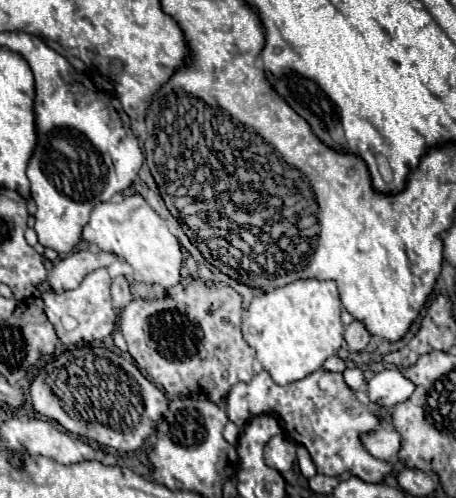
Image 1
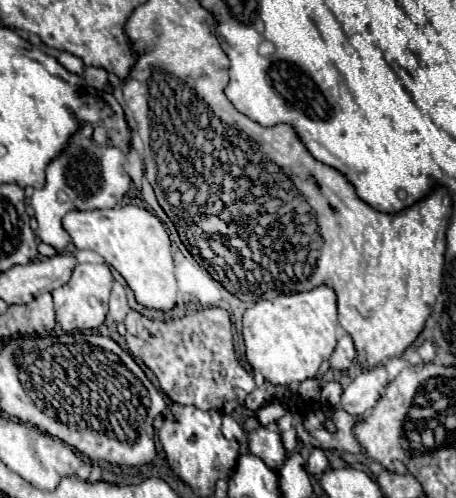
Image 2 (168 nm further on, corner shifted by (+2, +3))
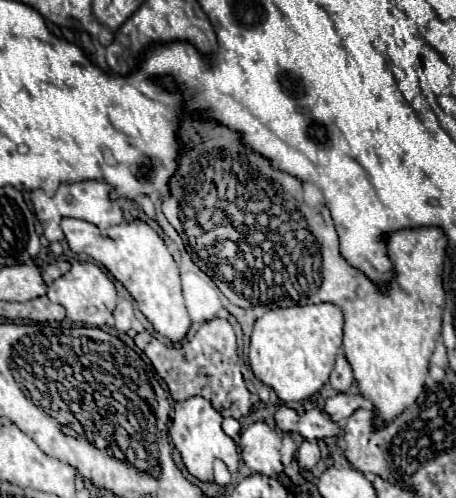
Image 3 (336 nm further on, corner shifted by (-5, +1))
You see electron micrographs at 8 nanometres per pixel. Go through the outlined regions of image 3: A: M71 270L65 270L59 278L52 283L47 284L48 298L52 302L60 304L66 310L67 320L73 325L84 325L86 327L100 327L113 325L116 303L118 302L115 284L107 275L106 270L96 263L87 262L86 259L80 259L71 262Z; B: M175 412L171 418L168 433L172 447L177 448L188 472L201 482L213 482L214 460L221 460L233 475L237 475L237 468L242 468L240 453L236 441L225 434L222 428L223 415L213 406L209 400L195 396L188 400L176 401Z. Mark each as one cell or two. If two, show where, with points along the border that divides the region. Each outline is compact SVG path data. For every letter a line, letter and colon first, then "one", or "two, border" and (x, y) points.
A: one
B: one

